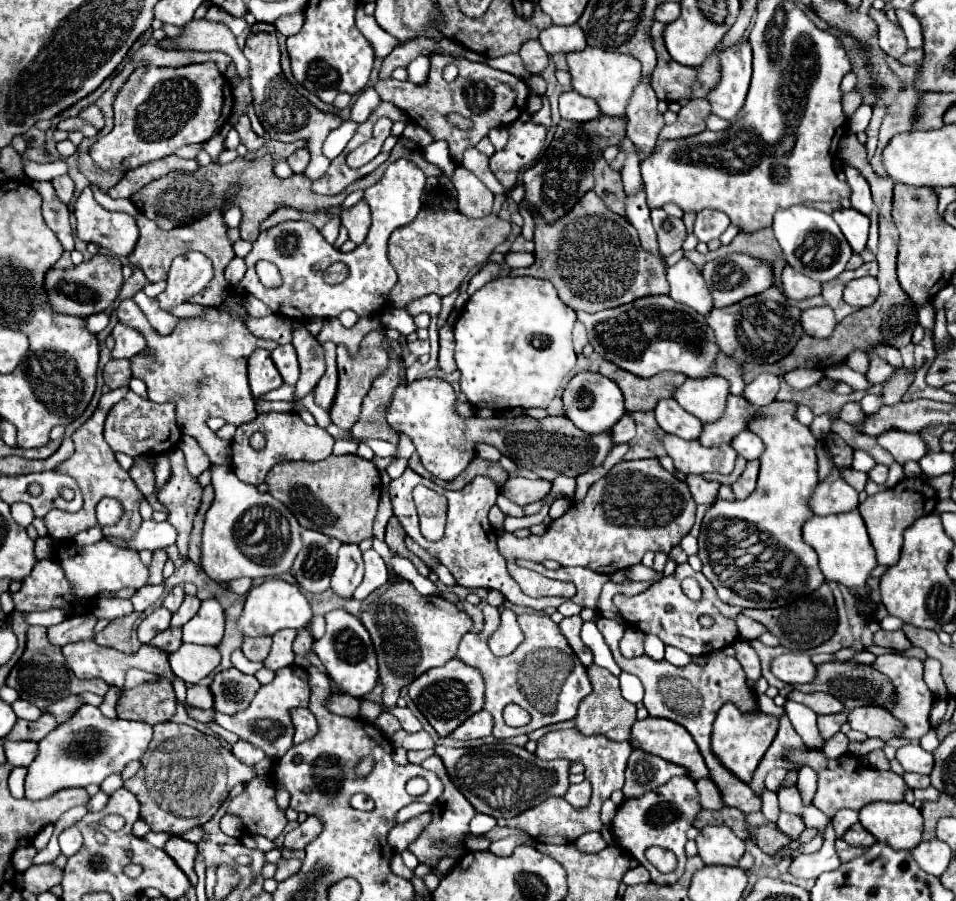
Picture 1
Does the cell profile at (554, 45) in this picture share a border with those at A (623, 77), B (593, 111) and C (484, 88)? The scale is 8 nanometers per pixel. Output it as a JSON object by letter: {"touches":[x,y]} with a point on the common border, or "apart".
{"A":{"touches":[577,50]},"B":"apart","C":"apart"}

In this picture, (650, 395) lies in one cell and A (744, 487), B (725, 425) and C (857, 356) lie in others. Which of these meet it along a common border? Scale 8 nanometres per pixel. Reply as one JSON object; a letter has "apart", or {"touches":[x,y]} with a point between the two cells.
{"A":"apart","B":"apart","C":"apart"}

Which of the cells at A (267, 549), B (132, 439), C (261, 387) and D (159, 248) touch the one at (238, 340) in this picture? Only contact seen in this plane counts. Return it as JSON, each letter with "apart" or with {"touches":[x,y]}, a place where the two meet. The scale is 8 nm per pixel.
{"A":{"touches":[220,465]},"B":{"touches":[175,411]},"C":{"touches":[246,369]},"D":{"touches":[214,305]}}

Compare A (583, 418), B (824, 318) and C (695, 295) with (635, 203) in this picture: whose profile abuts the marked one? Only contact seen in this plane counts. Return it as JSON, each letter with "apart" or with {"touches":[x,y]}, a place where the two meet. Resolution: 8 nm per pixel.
{"A":"apart","B":"apart","C":"apart"}

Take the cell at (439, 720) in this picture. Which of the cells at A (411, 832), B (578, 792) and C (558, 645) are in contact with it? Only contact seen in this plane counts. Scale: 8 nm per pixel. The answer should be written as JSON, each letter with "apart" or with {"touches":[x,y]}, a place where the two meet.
{"A":"apart","B":"apart","C":{"touches":[480,676]}}

